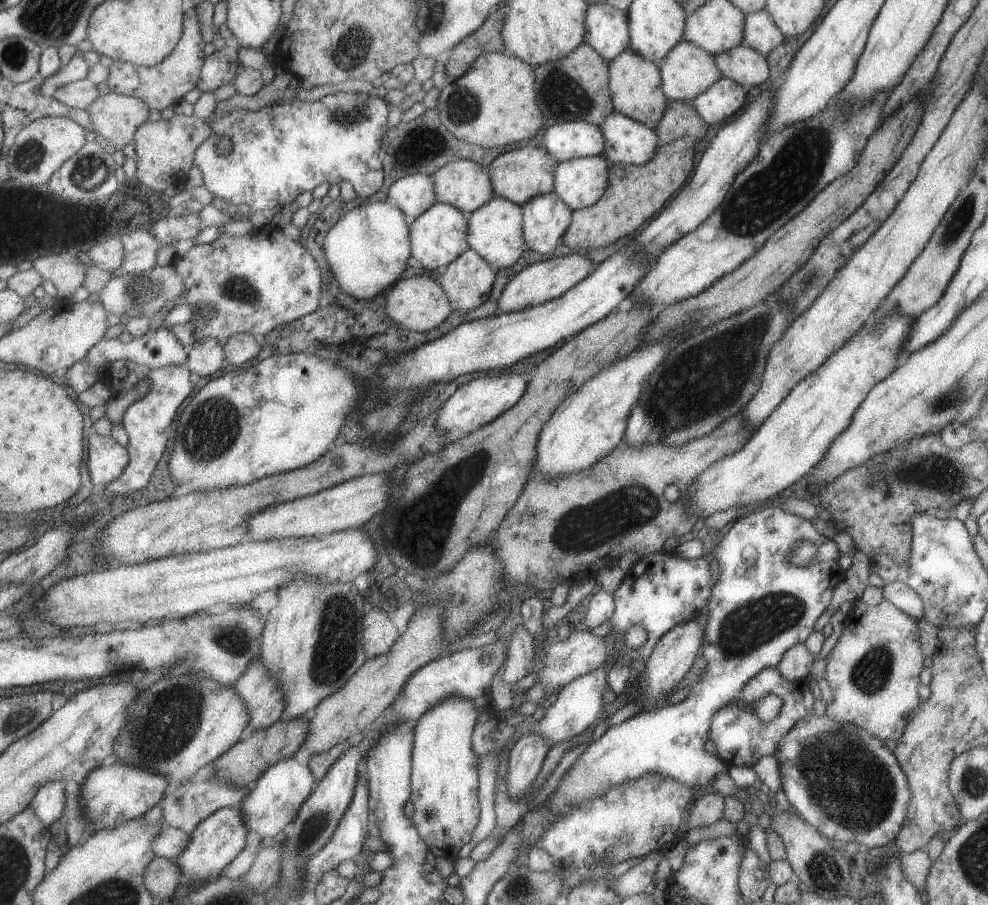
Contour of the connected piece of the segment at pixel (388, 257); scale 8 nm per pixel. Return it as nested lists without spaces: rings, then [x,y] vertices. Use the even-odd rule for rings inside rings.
[[[361,201],[359,206],[344,214],[326,236],[325,250],[332,271],[335,272],[341,288],[359,300],[377,298],[381,292],[399,282],[401,274],[407,270],[412,256],[411,220],[402,208],[391,201]]]

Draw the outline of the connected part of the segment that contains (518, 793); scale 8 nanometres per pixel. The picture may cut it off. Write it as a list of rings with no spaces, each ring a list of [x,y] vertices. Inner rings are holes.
[[[536,734],[525,735],[514,744],[509,754],[507,770],[508,795],[513,802],[533,788],[552,746],[545,737]]]

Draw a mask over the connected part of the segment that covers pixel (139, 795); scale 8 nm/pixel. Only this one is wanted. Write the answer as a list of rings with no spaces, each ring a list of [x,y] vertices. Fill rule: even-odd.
[[[115,762],[109,767],[99,767],[89,774],[81,786],[84,816],[96,833],[103,829],[114,829],[125,821],[141,819],[151,808],[161,804],[168,792],[168,778],[143,766],[134,767],[128,762]]]

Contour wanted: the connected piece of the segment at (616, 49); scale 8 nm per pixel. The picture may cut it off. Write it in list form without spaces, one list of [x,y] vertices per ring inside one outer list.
[[[605,2],[590,4],[584,27],[587,29],[584,42],[592,45],[606,61],[615,59],[630,46],[627,13],[613,5]]]

